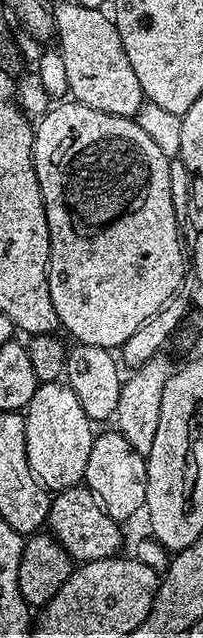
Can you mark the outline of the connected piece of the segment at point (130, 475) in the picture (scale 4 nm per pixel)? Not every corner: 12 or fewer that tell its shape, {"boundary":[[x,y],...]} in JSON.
{"boundary":[[116,428],[94,437],[83,482],[111,520],[145,505],[146,457]]}

